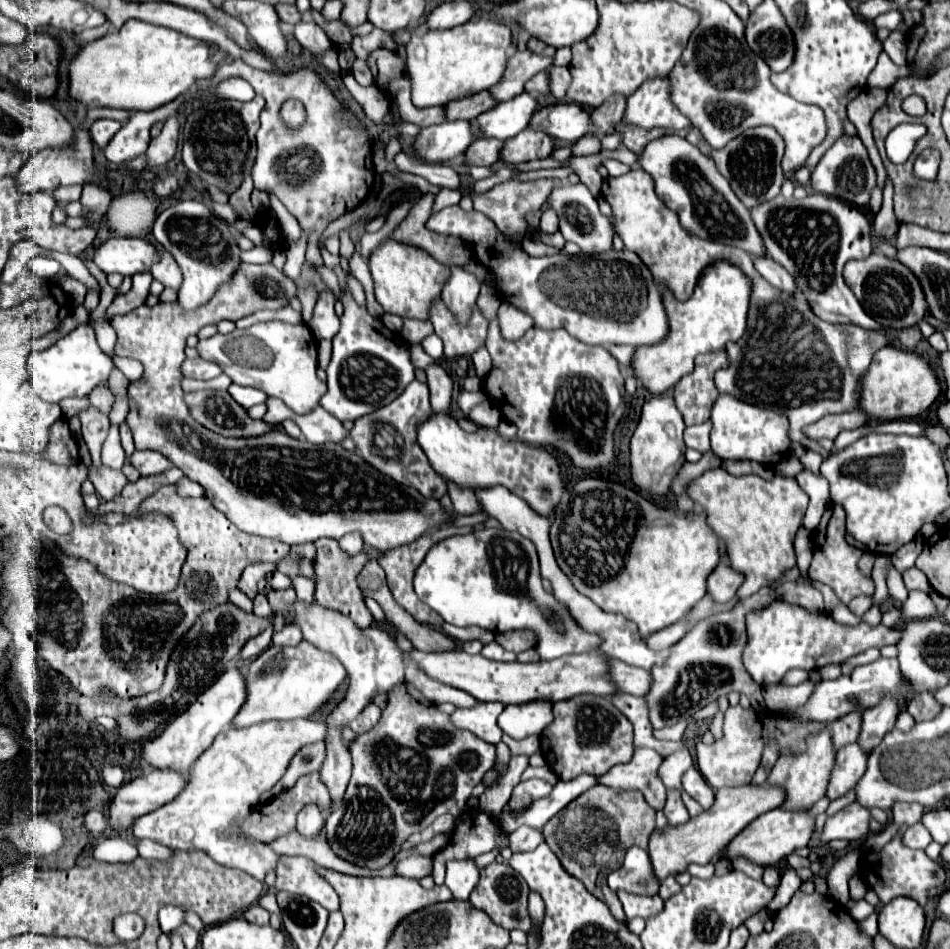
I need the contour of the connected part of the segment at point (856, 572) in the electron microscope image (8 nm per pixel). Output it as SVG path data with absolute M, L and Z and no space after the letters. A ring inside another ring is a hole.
M832 504L826 514L828 514L826 538L824 538L824 540L816 546L816 550L814 550L814 558L812 558L812 564L810 564L810 568L808 568L810 578L828 584L844 604L848 604L852 598L862 596L862 594L870 594L870 596L872 596L872 592L874 592L874 582L872 582L870 578L866 578L866 576L860 572L860 568L858 568L858 560L860 560L860 556L862 556L862 550L846 542L846 528L844 528L844 516L846 516L846 514L844 514L842 506Z

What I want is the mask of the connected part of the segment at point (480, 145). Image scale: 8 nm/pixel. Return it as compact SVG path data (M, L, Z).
M476 138L474 144L468 146L464 152L464 164L466 166L492 166L494 162L498 162L500 146L504 146L504 142Z

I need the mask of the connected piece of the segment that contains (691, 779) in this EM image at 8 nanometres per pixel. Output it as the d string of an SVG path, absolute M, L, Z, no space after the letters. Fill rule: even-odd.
M692 766L684 778L682 778L682 788L688 792L696 802L700 802L702 808L710 808L714 804L714 790L708 786L708 782L702 778L702 774Z

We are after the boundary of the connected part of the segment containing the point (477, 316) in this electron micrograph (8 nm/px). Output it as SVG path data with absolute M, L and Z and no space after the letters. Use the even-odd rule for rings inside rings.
M436 300L430 310L430 322L434 324L436 336L440 336L444 342L446 358L474 354L474 350L478 350L486 342L488 322L478 308L474 308L474 314L466 326L458 326L454 322L454 316L446 310L444 302Z

